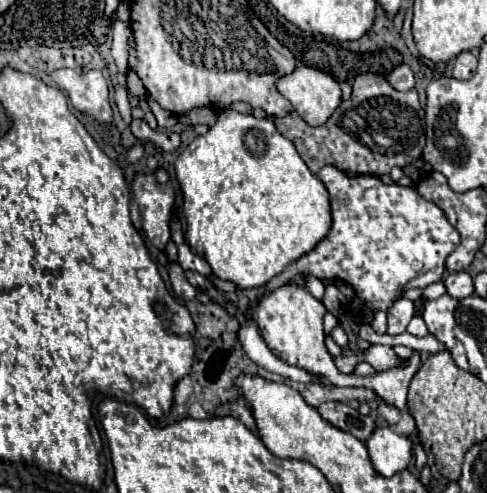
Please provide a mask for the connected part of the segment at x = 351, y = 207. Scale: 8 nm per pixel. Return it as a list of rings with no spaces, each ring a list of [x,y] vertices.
[[[326,165],[326,167],[322,167],[320,169],[320,173],[318,173],[318,177],[320,177],[320,181],[324,183],[324,187],[326,187],[326,191],[330,193],[330,207],[332,207],[332,227],[330,227],[330,231],[328,231],[328,235],[310,251],[310,253],[306,253],[306,255],[302,255],[298,261],[296,261],[296,267],[298,267],[298,271],[300,273],[306,273],[306,275],[312,275],[312,277],[318,277],[320,281],[334,281],[334,279],[340,279],[340,281],[346,281],[348,285],[352,285],[354,287],[354,291],[358,293],[358,297],[366,303],[366,307],[370,309],[370,311],[388,311],[390,309],[390,305],[400,297],[400,293],[402,291],[406,291],[406,289],[416,289],[416,287],[426,287],[426,285],[430,285],[430,283],[436,283],[436,281],[440,281],[442,279],[442,273],[444,273],[444,263],[446,263],[446,257],[458,247],[458,243],[460,243],[460,233],[456,231],[456,227],[448,221],[448,217],[446,217],[446,213],[436,205],[436,203],[432,203],[432,201],[426,201],[418,191],[416,191],[416,187],[412,187],[412,185],[408,185],[408,187],[402,187],[402,185],[386,185],[386,183],[382,183],[380,181],[380,177],[376,177],[376,175],[354,175],[354,177],[348,177],[346,173],[342,173],[342,171],[338,171],[336,167],[332,167],[332,165]]]

